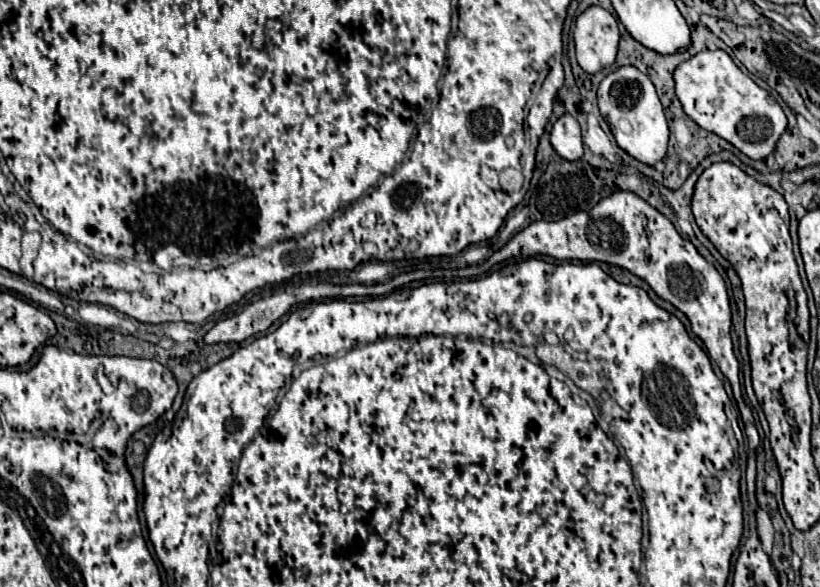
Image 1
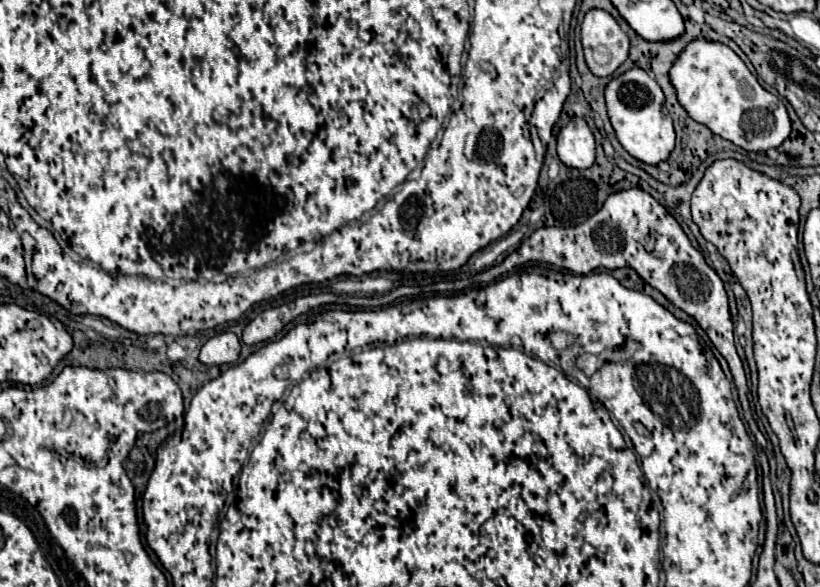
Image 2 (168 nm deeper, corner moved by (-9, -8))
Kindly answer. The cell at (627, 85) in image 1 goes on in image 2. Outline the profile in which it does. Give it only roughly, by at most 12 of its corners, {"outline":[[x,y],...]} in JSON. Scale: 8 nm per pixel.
{"outline":[[634,67],[606,85],[620,145],[658,165],[674,149],[660,85]]}

